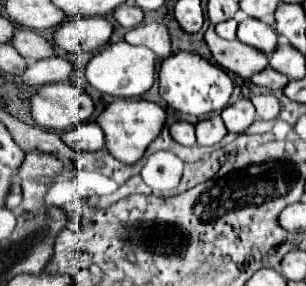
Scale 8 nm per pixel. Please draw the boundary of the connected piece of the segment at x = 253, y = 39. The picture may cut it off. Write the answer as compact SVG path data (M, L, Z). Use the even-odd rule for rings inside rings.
M246 17L238 25L238 39L246 45L252 45L264 51L268 57L276 51L276 45L278 45L278 33L270 25L254 17Z

